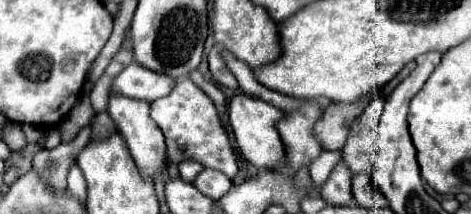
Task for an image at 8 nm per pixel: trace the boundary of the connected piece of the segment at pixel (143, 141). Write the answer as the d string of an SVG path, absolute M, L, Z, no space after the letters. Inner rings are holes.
M109 92L109 104L107 104L107 114L111 116L111 120L115 122L115 128L119 130L119 134L125 138L129 152L133 154L137 166L141 168L143 176L153 178L155 172L165 166L165 140L163 140L163 132L161 128L153 122L153 118L149 116L151 104L145 100L135 100L135 98L127 98L127 96L115 96Z

